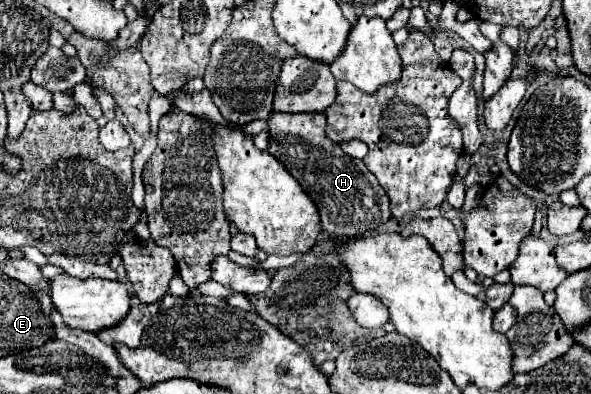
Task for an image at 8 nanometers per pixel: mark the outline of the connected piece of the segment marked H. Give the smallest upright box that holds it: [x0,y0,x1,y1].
[268,112,392,238]

